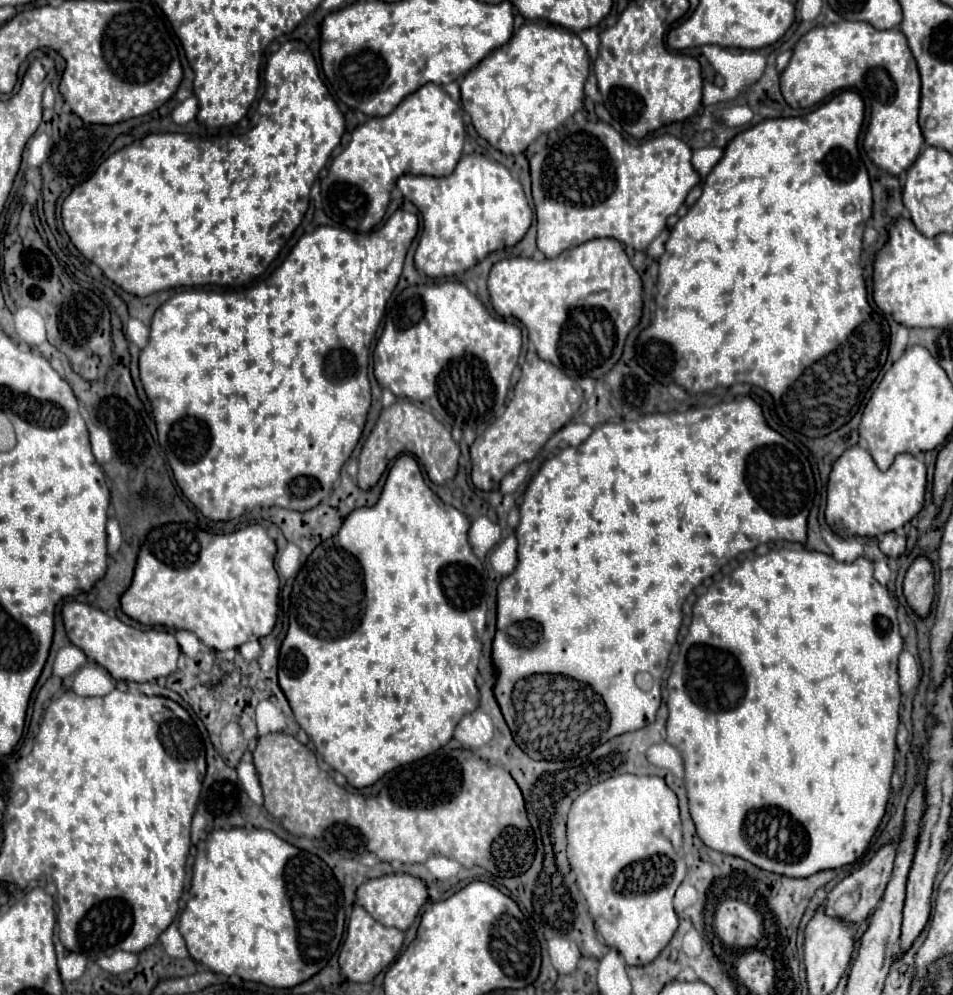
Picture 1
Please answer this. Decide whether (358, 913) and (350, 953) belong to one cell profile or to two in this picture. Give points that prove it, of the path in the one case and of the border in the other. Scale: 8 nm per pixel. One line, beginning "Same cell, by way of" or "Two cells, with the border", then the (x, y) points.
Same cell, by way of (351, 931)

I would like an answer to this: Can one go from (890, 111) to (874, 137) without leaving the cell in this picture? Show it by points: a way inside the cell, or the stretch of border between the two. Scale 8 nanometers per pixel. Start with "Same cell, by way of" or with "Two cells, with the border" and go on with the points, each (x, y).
Same cell, by way of (885, 132)

